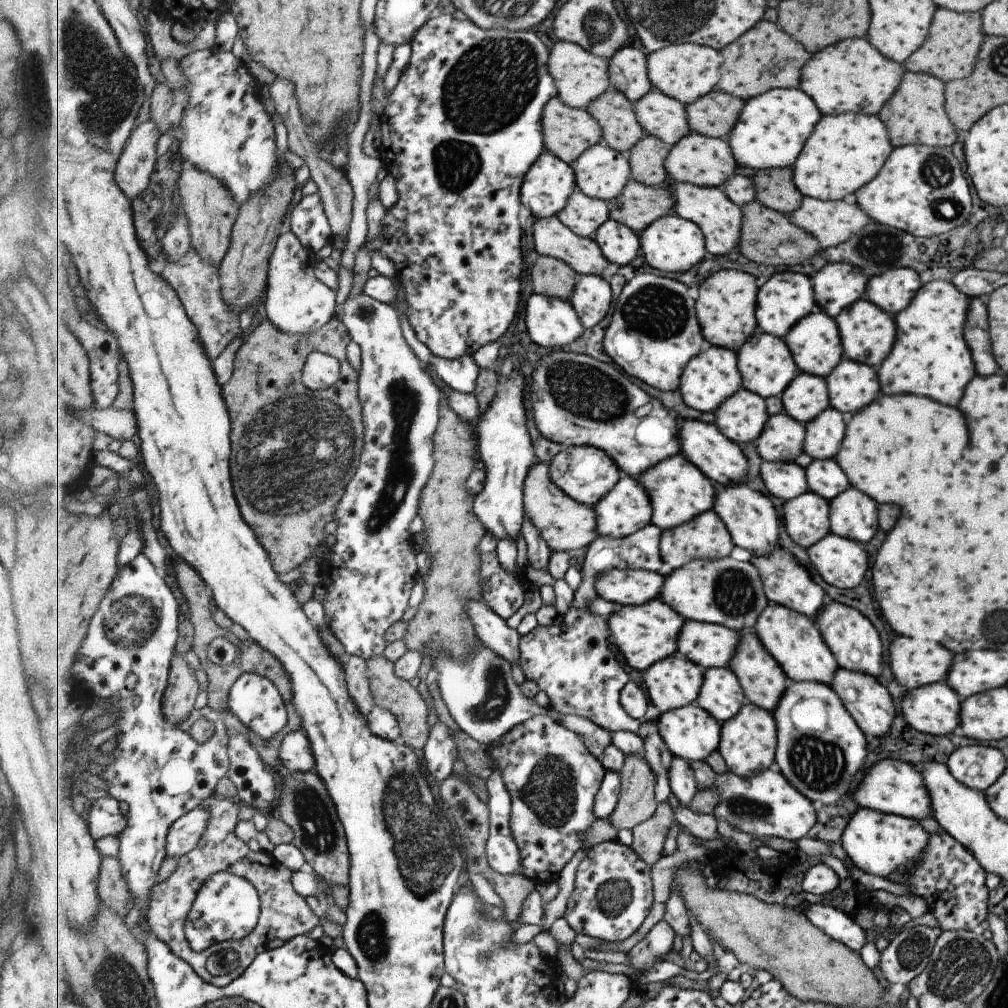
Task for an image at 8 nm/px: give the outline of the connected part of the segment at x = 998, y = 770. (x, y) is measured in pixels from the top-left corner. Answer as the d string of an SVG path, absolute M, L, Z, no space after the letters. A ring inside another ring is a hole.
M973 745L957 747L945 764L957 782L983 793L1003 772L1005 759L995 748Z

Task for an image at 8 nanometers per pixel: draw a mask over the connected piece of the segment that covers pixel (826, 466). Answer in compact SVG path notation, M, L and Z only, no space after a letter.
M834 458L814 459L806 468L806 473L810 490L822 495L828 502L849 486L846 474Z

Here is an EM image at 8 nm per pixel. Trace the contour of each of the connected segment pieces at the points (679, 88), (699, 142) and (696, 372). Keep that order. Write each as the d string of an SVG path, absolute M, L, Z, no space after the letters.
M677 43L649 54L649 74L655 88L671 95L684 105L698 101L718 89L722 80L721 66L724 58L717 49L695 43Z
M692 131L671 147L666 160L666 169L671 178L678 182L693 183L704 187L723 188L725 181L740 171L734 151L727 139L708 137Z
M712 346L709 350L698 354L686 366L686 370L682 374L679 389L685 402L698 411L715 413L723 402L729 400L738 390L744 387L744 380L738 362L738 353L727 347Z

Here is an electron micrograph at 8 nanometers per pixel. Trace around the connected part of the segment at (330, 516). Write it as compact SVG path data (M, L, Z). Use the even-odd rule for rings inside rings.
M267 317L261 318L261 323L256 328L252 328L244 338L236 354L235 368L231 380L222 386L222 393L226 401L230 417L232 420L232 435L233 438L233 456L231 456L231 472L233 472L233 480L235 480L235 494L239 498L239 504L243 506L243 518L250 523L250 526L258 535L262 545L268 550L270 557L274 563L274 569L279 574L289 572L293 568L298 567L305 559L322 555L325 552L323 547L323 526L330 520L335 520L337 505L342 500L346 486L351 481L354 474L357 472L362 456L362 450L366 446L366 426L362 415L362 400L360 398L360 373L353 370L349 358L347 358L347 346L351 344L352 334L348 328L339 322L337 317L333 317L322 329L308 335L294 335L283 332L278 326L270 321ZM319 351L336 356L342 364L340 379L328 389L324 391L311 390L306 383L303 382L306 362L310 354Z

